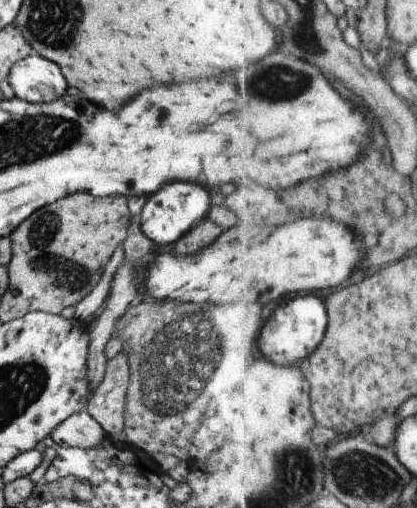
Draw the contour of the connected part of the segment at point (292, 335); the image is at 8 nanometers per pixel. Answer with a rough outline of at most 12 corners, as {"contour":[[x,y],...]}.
{"contour":[[316,297],[276,305],[263,356],[300,366],[324,341],[328,307]]}

